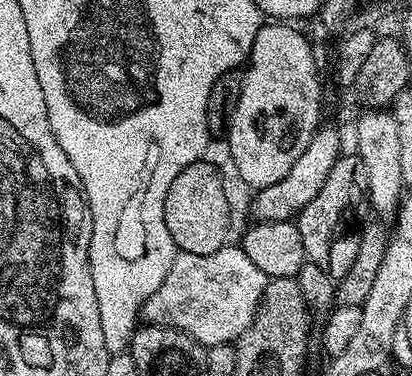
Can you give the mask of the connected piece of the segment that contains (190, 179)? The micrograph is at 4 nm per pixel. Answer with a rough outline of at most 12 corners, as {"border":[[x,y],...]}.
{"border":[[192,162],[163,216],[179,252],[227,244],[232,216],[219,171]]}

